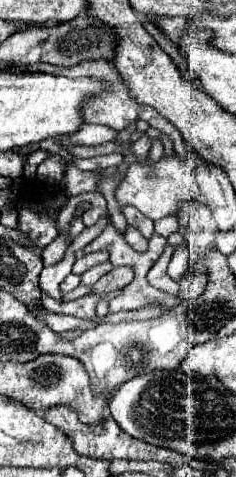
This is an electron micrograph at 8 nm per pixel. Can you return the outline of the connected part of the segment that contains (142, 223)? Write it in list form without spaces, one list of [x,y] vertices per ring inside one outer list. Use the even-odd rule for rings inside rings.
[[[125,206],[123,214],[127,218],[127,224],[133,226],[135,230],[139,230],[147,240],[154,234],[154,222],[151,222],[147,216],[143,216],[135,206]]]

